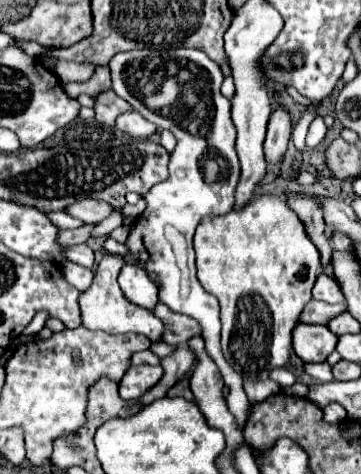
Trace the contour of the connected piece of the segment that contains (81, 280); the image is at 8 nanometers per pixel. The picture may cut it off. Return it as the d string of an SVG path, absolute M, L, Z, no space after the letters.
M62 262L60 264L60 270L64 272L64 278L76 286L80 292L84 292L90 284L92 284L92 270L90 268L84 268L84 266L78 266L74 262Z

